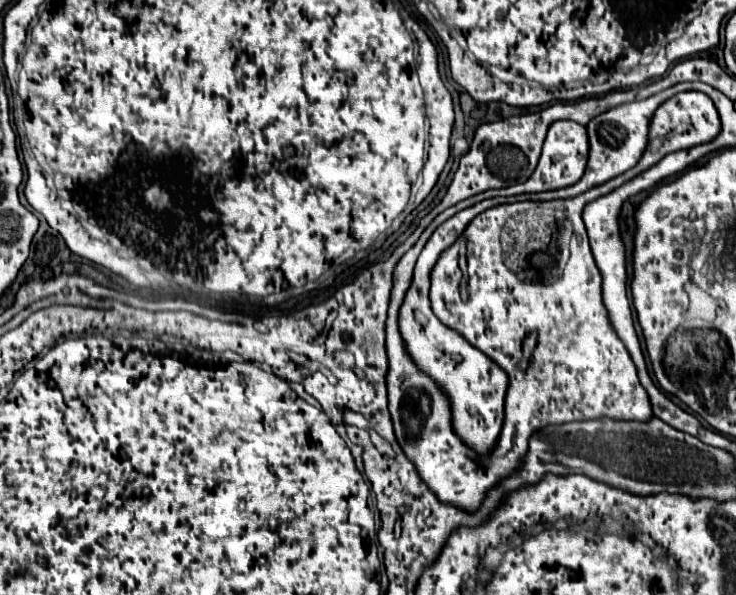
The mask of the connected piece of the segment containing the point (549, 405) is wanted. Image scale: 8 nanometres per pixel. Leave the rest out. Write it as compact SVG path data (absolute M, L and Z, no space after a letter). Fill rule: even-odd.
M685 91L673 95L653 113L649 123L647 149L633 169L573 199L551 201L551 207L563 211L575 227L571 241L571 259L563 269L563 279L559 277L553 285L521 281L505 267L501 259L501 229L511 215L517 215L525 209L525 203L491 207L477 215L465 229L465 255L469 261L467 301L461 299L459 291L463 277L459 269L459 249L457 245L453 245L443 251L431 273L431 307L445 325L463 333L463 337L471 345L475 345L505 369L505 373L509 375L509 387L505 397L505 421L497 439L501 441L501 451L479 455L471 447L467 447L457 437L457 433L449 433L451 425L441 425L441 421L433 425L433 433L421 433L421 429L395 433L405 455L417 465L421 479L439 497L439 501L451 503L465 511L477 509L485 491L521 465L531 433L549 423L569 423L599 417L625 421L651 419L653 413L647 391L641 387L633 361L625 345L613 331L605 305L601 301L601 273L591 255L585 225L581 221L581 211L589 201L617 189L631 177L661 161L667 153L713 141L719 129L719 113L705 93ZM531 331L537 331L537 349L533 349L529 367L521 369L521 345Z

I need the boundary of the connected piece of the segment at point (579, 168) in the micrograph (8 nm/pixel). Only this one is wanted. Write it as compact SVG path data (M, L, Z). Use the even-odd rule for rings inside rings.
M555 121L545 137L543 143L543 153L541 159L537 163L539 167L533 171L533 175L529 177L529 181L521 183L521 185L511 185L501 189L493 189L489 193L481 193L471 197L473 205L489 199L489 197L497 197L497 195L517 195L517 193L537 193L547 191L547 189L561 189L567 185L573 185L573 181L579 181L581 175L585 173L585 165L587 165L587 131L583 125L575 123L575 121Z

